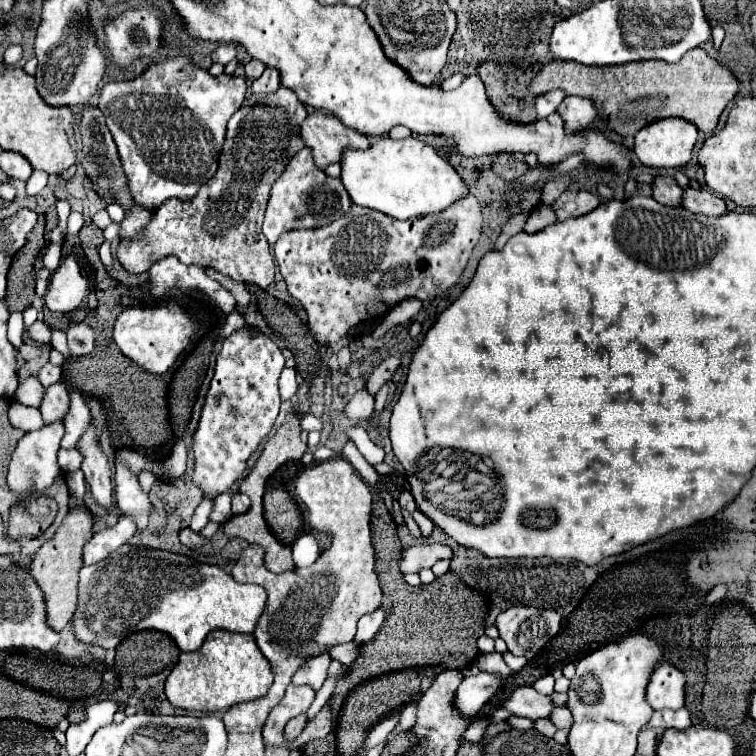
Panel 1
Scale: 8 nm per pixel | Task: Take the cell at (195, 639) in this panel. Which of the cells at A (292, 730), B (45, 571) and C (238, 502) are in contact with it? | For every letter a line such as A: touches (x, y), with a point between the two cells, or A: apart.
A: apart
B: touches (78, 593)
C: apart

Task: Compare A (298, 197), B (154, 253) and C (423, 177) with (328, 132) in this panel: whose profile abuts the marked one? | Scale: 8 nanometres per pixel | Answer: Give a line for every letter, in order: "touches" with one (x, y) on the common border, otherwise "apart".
A: touches (312, 157)
B: touches (299, 130)
C: touches (353, 148)

